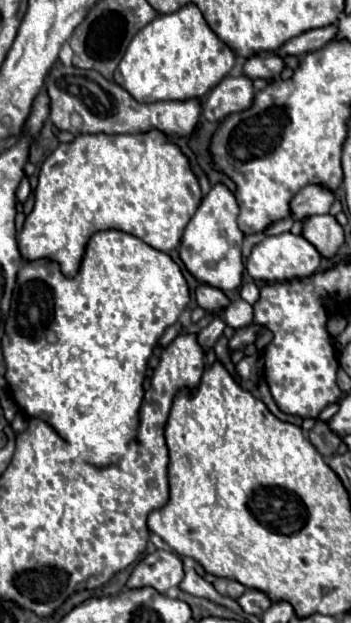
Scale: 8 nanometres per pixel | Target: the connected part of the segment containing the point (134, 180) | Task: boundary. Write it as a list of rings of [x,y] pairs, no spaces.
[[[159,129],[151,133],[127,133],[127,135],[77,135],[71,143],[61,143],[41,165],[37,203],[25,219],[25,227],[19,235],[19,251],[27,261],[49,257],[57,261],[67,277],[73,277],[79,269],[85,245],[95,231],[119,229],[143,239],[157,251],[173,251],[183,235],[183,229],[191,215],[197,211],[203,199],[199,179],[191,169],[187,155],[179,145],[167,141]]]

